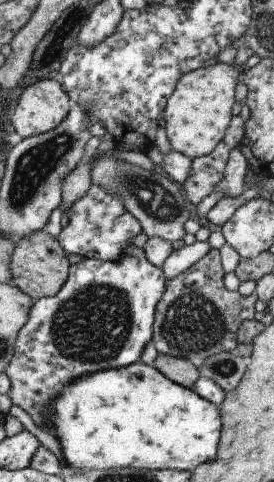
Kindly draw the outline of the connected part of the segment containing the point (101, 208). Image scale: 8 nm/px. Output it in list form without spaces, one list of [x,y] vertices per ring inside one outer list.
[[[93,185],[88,193],[77,201],[70,211],[69,219],[68,225],[58,238],[67,253],[76,253],[83,259],[116,261],[125,249],[132,245],[134,237],[144,232],[141,223],[124,207],[122,200],[100,186]]]

